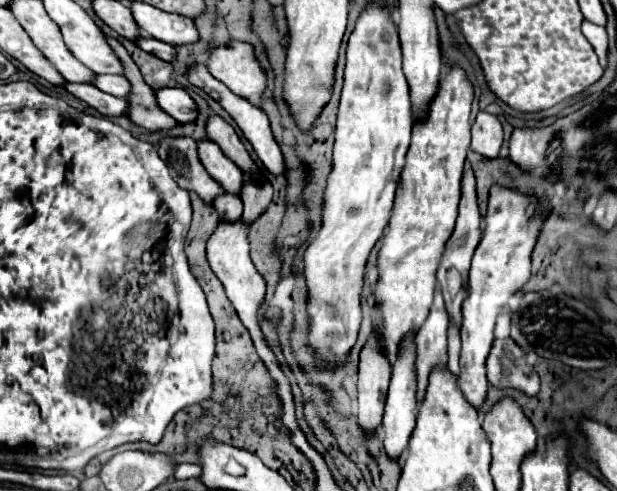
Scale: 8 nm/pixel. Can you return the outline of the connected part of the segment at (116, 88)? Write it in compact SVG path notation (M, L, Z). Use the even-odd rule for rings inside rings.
M100 74L94 78L94 86L100 88L102 92L108 92L118 98L128 98L130 84L124 76L110 76L110 74Z

